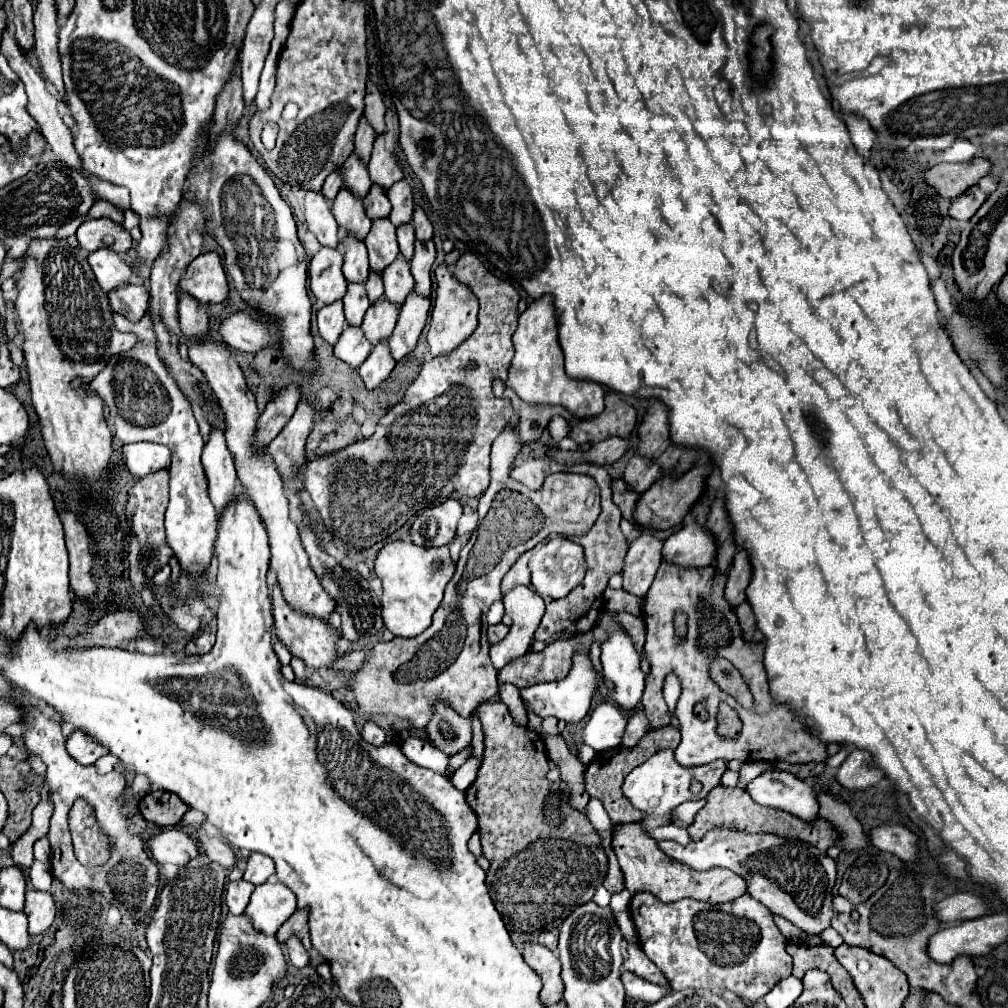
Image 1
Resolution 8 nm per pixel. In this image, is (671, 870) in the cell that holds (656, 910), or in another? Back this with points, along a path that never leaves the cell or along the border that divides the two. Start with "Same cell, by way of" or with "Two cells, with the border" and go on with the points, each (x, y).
Two cells, with the border (633, 895), (640, 891), (647, 891), (652, 892), (659, 900), (668, 903), (676, 902), (683, 898), (694, 898), (702, 901)

